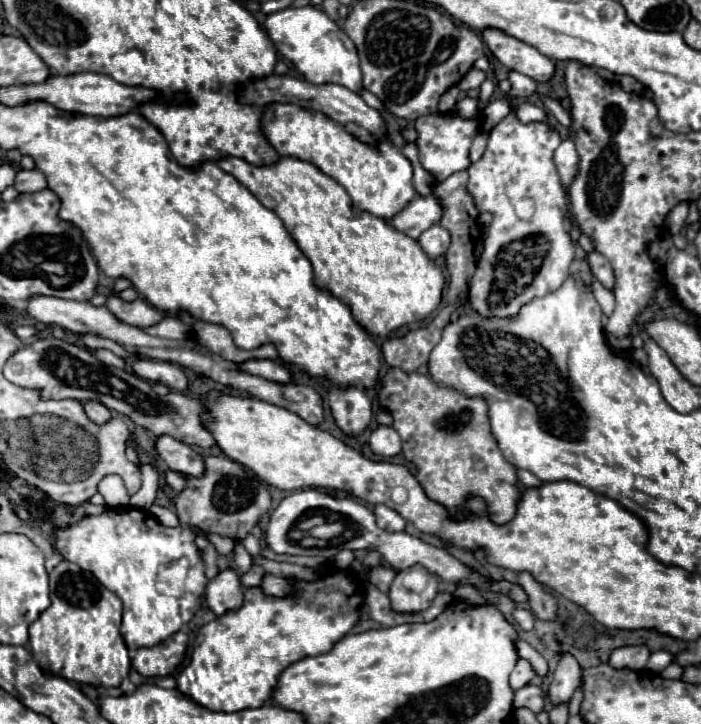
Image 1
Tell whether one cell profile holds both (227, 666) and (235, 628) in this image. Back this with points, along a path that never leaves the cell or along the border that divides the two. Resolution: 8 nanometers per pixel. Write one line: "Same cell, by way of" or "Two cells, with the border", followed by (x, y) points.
Same cell, by way of (226, 651), (224, 639)

